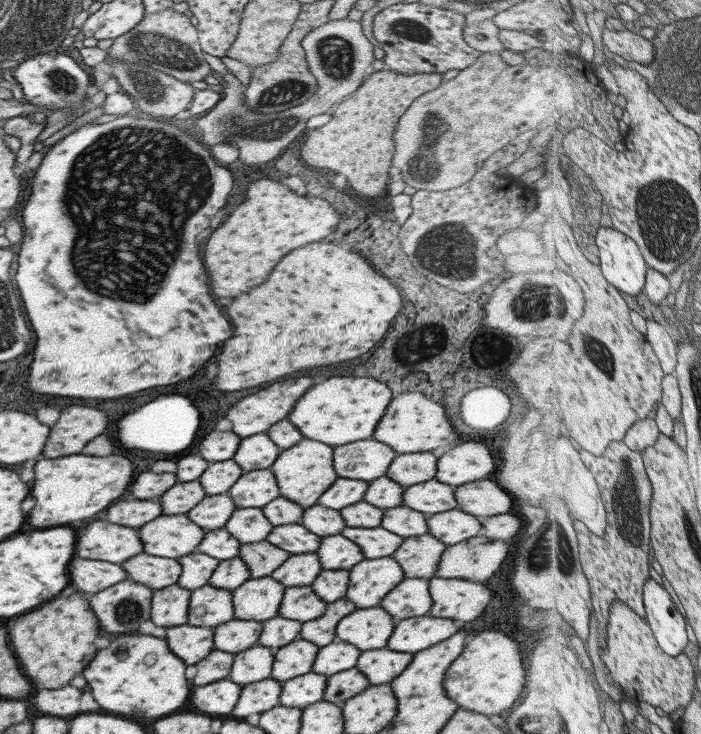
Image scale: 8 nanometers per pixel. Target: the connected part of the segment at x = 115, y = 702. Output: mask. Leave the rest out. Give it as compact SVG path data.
M131 634L119 636L107 648L99 650L81 674L87 680L95 702L103 710L117 714L137 712L143 718L161 718L179 710L189 696L189 684L183 670L185 664L167 650L165 640Z

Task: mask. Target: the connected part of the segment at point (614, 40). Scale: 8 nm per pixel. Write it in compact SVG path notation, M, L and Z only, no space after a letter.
M627 28L622 31L604 29L603 44L612 53L616 53L617 56L621 56L627 61L649 65L653 62L653 58L655 58L653 42L643 38L640 33L634 33Z

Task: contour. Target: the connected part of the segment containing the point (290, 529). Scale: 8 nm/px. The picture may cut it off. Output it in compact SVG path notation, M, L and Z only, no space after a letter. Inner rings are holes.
M299 524L291 526L273 526L266 536L267 542L273 546L289 552L289 554L305 554L305 552L315 552L319 546L319 538L315 534L309 534Z

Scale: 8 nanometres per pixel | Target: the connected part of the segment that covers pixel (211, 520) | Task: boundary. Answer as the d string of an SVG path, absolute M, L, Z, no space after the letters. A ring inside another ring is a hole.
M228 493L205 496L195 508L187 512L187 518L205 531L221 529L236 509Z

